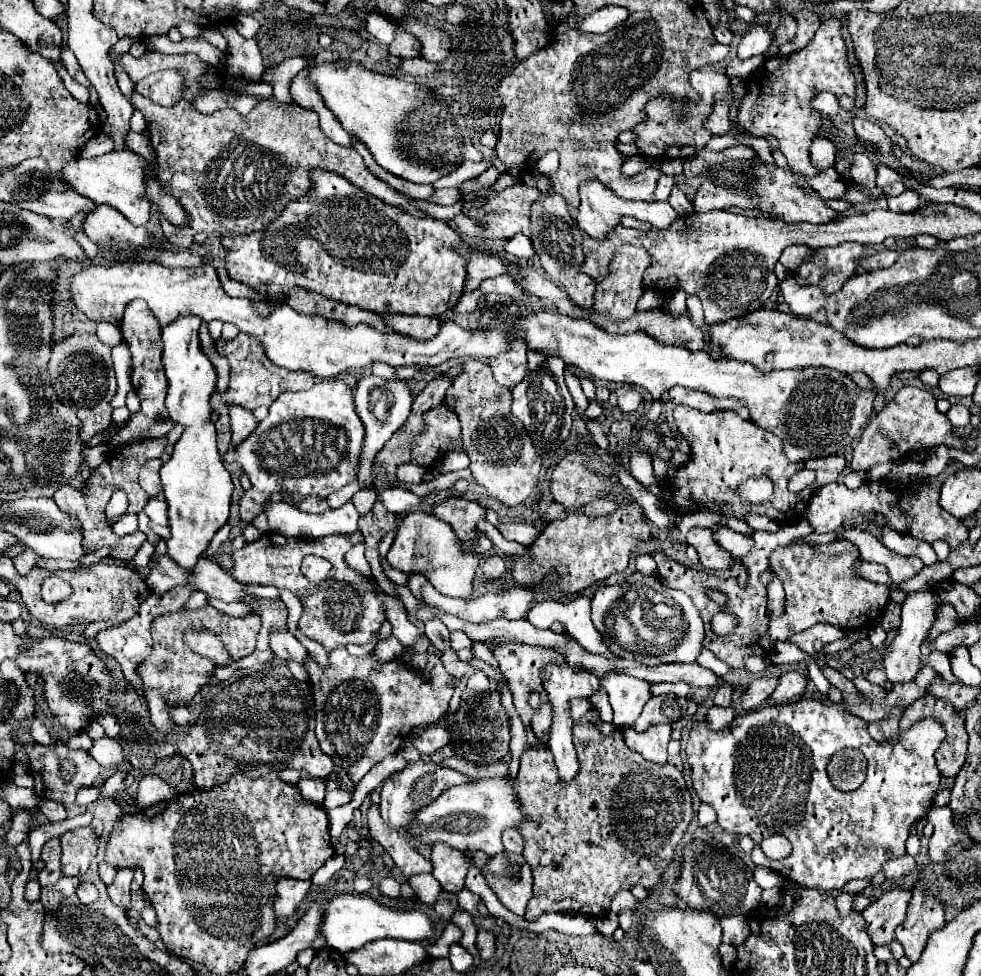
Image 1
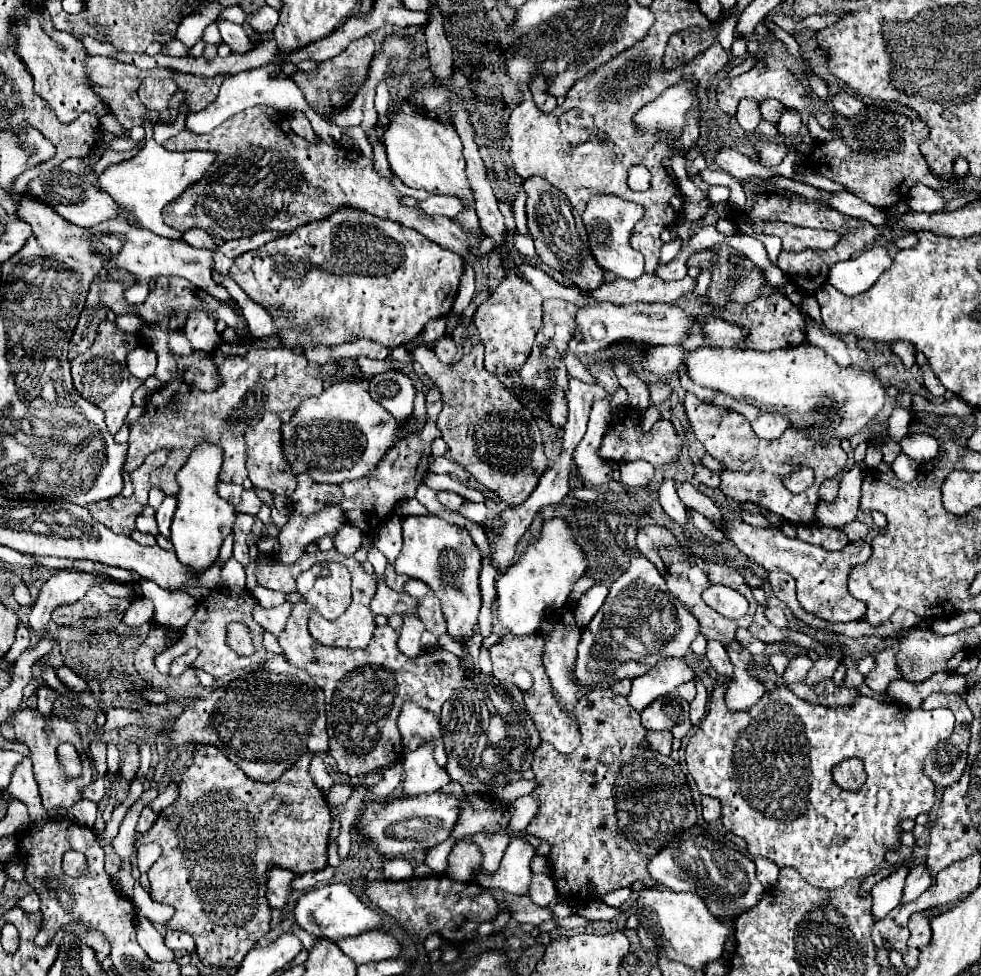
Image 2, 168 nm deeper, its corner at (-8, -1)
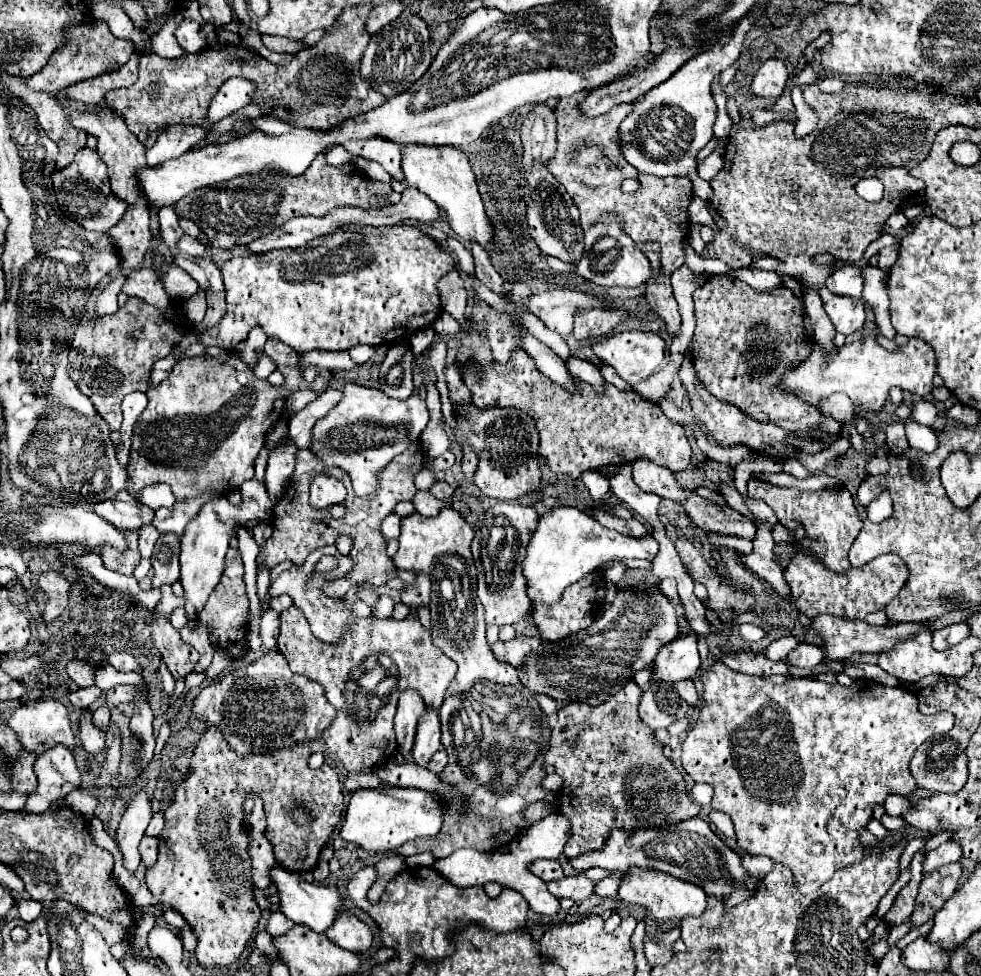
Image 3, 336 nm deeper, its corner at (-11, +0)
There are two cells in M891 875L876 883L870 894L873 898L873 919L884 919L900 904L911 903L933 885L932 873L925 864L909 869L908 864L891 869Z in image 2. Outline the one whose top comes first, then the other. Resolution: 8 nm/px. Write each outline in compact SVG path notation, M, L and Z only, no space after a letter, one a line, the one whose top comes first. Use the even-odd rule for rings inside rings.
M908 864L891 870L891 875L876 883L870 891L873 898L871 914L876 921L884 919L887 914L901 904L905 880L910 873Z
M925 864L910 869L905 880L901 904L911 903L933 885L932 873Z

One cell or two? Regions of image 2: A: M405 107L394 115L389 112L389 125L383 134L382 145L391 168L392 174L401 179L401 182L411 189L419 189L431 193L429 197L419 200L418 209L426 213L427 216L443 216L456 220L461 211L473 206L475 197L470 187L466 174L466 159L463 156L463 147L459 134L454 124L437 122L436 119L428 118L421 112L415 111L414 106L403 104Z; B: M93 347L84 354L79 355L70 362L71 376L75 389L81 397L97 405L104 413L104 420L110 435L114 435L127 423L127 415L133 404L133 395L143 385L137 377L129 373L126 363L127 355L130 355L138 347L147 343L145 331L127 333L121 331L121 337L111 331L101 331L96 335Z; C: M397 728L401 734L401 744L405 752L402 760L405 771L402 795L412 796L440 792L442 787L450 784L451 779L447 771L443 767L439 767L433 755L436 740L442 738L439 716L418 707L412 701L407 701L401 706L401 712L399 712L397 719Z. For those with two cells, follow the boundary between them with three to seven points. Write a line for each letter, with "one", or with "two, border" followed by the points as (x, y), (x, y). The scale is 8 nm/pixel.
A: two, border (431, 194), (454, 195), (465, 208)
B: one
C: two, border (435, 740), (430, 739), (423, 742), (418, 747), (405, 753)

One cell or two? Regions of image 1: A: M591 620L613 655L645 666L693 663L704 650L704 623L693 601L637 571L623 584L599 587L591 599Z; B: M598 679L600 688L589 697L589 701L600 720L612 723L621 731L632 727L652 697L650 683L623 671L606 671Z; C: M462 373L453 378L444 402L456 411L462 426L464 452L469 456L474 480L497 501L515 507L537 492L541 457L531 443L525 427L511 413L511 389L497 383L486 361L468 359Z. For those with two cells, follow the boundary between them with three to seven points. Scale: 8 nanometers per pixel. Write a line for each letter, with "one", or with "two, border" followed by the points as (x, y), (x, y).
A: one
B: two, border (600, 685), (607, 694), (607, 699), (612, 708), (612, 722)
C: one

